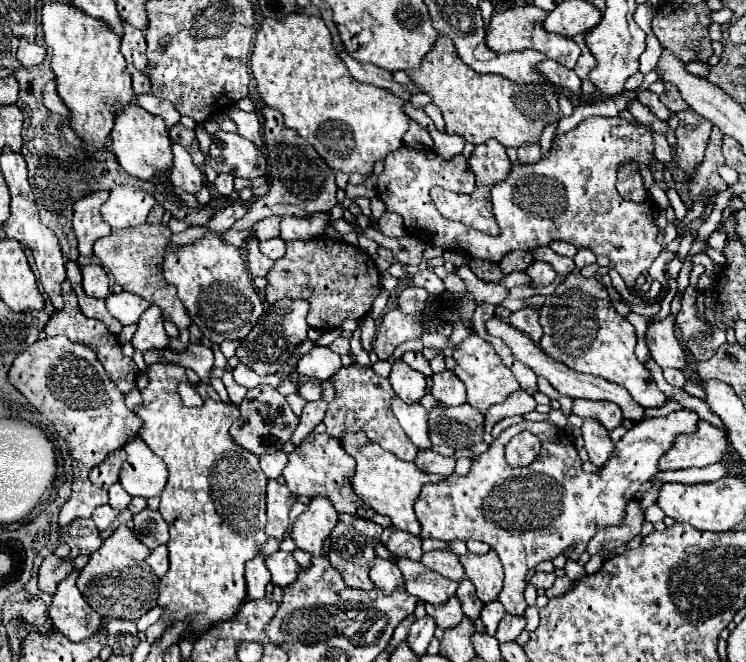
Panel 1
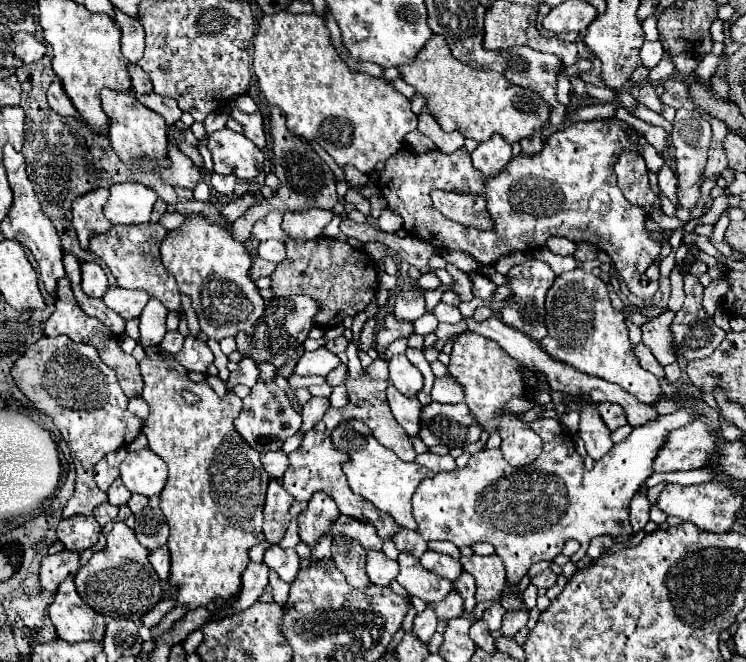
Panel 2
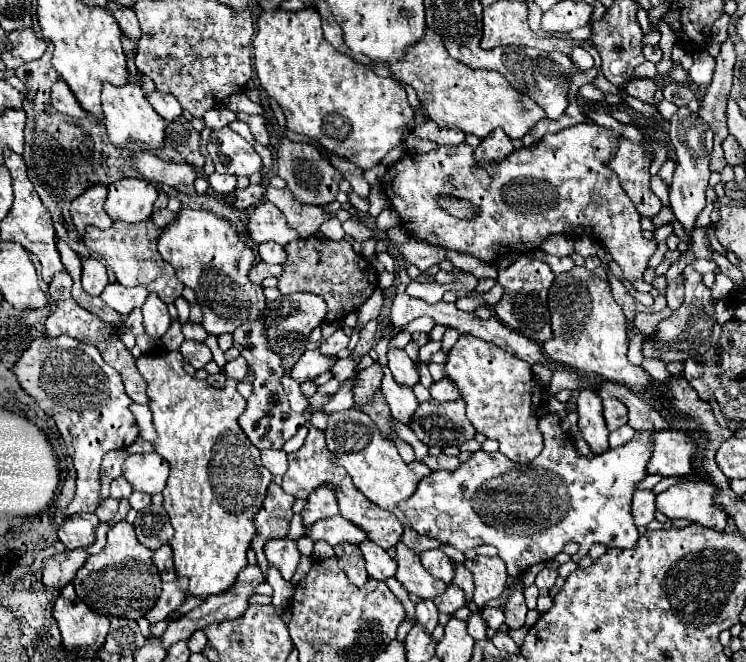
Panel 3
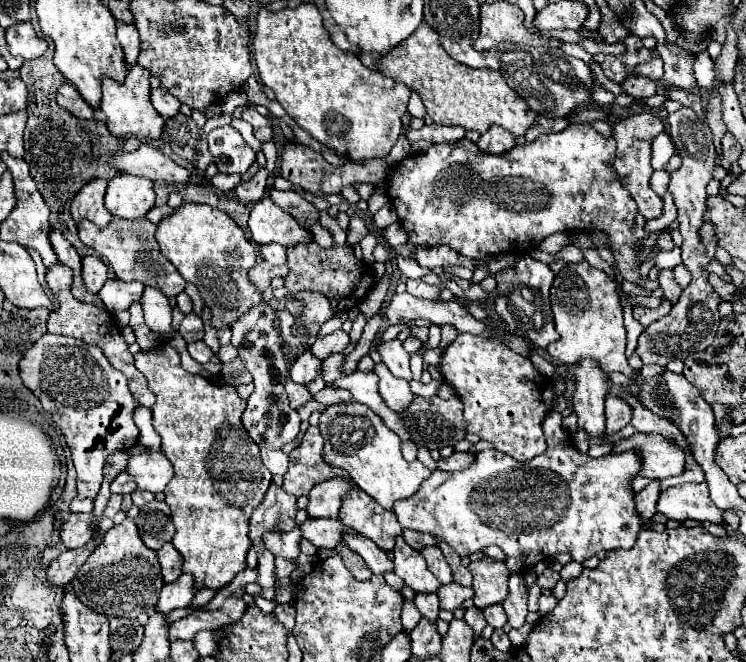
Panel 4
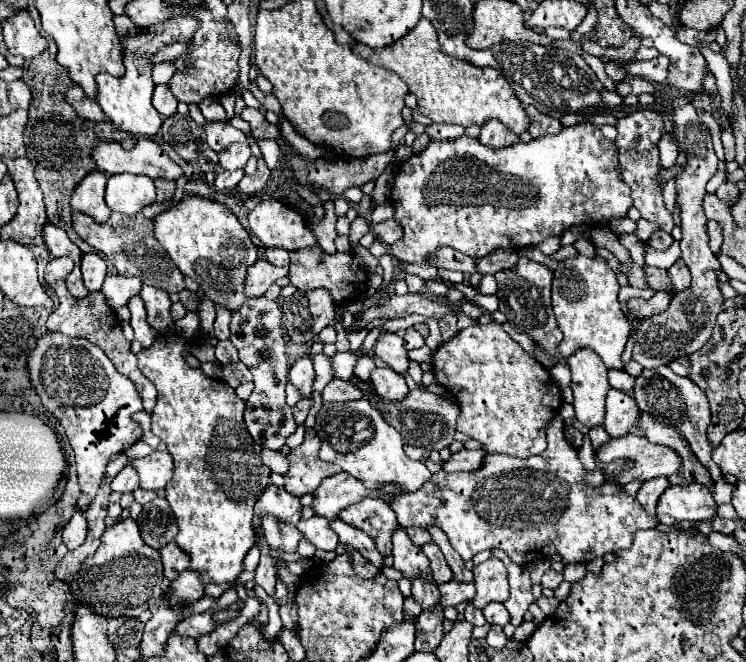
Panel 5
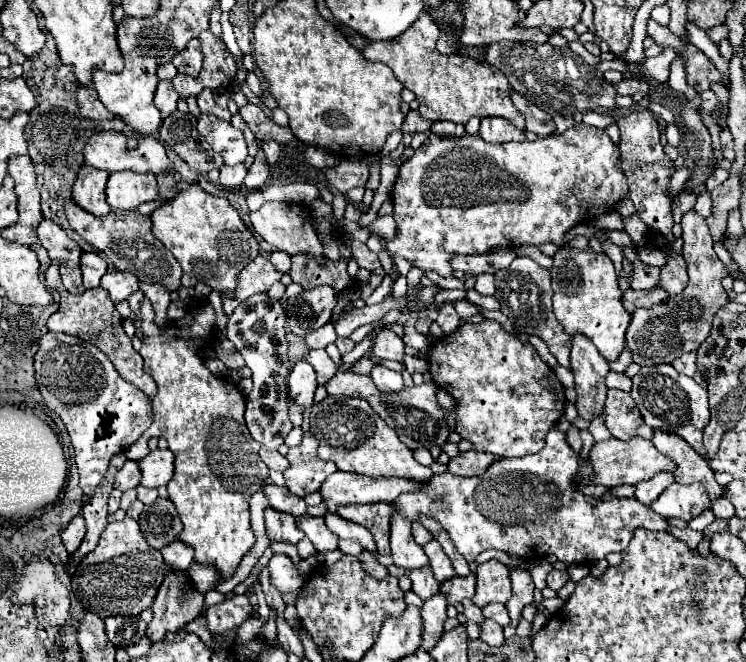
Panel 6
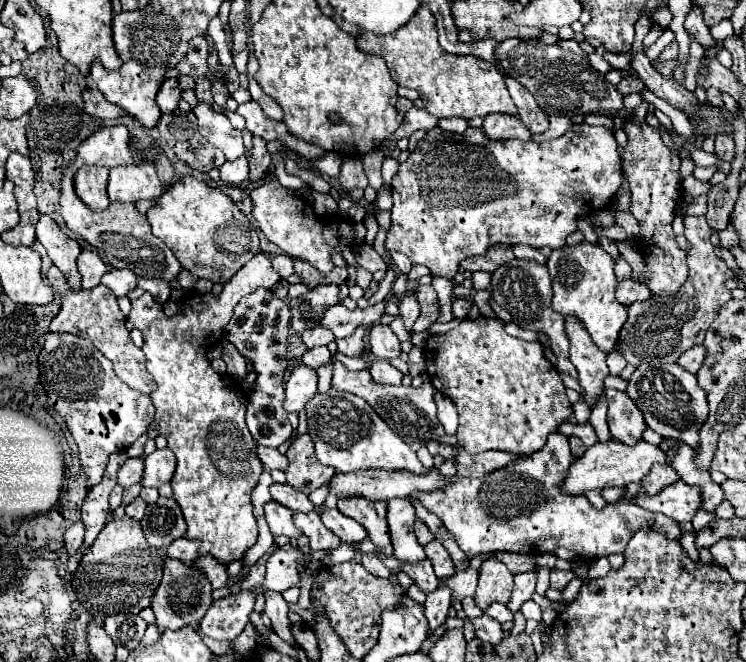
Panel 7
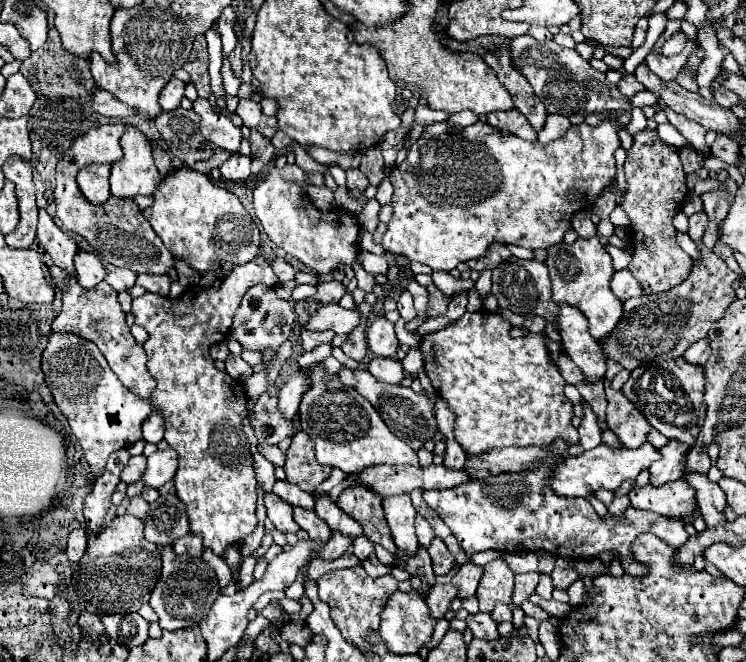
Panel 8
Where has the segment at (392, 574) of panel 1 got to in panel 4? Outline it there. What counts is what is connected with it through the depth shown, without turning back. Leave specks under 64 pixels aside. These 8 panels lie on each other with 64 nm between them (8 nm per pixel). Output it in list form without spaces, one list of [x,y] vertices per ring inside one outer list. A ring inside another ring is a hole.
[[[362,534],[346,536],[344,542],[364,558],[364,562],[368,564],[368,568],[372,570],[372,574],[382,576],[382,574],[394,570],[394,564],[392,564],[392,560],[386,556],[386,552],[380,550],[372,540],[364,538]]]

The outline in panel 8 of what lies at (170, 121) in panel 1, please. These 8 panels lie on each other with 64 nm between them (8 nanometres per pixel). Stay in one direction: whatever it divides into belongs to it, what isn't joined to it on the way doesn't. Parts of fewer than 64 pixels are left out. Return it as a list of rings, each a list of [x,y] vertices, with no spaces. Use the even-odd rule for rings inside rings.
[[[172,78],[172,80],[162,88],[160,98],[158,98],[162,110],[174,110],[174,108],[180,106],[180,100],[182,100],[182,96],[184,96],[184,86],[186,86],[186,84],[184,84],[182,80]]]

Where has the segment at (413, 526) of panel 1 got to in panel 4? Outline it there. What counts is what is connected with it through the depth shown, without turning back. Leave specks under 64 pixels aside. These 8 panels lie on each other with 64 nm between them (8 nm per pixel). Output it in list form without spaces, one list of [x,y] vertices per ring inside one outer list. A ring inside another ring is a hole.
[[[350,402],[328,406],[328,410],[322,412],[318,428],[326,440],[326,462],[344,468],[354,480],[354,484],[386,510],[390,510],[396,500],[412,496],[422,484],[422,480],[430,476],[430,470],[422,462],[406,462],[402,458],[400,438],[392,430],[388,430],[382,418],[364,404]]]

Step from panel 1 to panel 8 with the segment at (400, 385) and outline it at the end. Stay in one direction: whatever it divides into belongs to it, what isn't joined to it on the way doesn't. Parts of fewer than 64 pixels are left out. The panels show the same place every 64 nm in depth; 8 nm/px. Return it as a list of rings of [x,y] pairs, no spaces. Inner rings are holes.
[[[378,316],[370,322],[370,326],[366,328],[366,338],[374,356],[382,356],[382,358],[396,356],[398,338],[394,334],[394,324],[388,322],[384,316]]]

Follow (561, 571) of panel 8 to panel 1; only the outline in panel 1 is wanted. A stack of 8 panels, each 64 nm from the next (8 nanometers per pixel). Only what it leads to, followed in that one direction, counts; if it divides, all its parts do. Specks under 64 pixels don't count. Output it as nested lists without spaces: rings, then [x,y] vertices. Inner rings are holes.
[[[536,572],[532,578],[530,578],[530,584],[536,588],[536,590],[546,590],[554,584],[556,580],[556,574],[546,574],[546,572]]]

